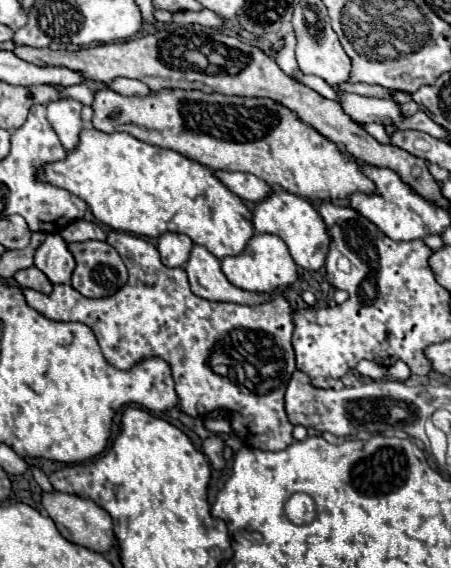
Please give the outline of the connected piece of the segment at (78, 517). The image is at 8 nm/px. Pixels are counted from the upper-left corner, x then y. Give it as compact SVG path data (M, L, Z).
M41 492L41 504L49 512L49 518L57 524L59 532L69 542L91 548L95 552L107 552L113 546L115 538L113 538L111 516L105 510L101 510L93 500L81 498L77 494L67 494L67 492Z

